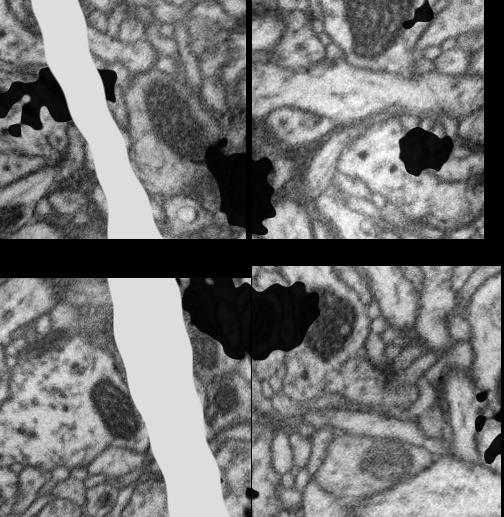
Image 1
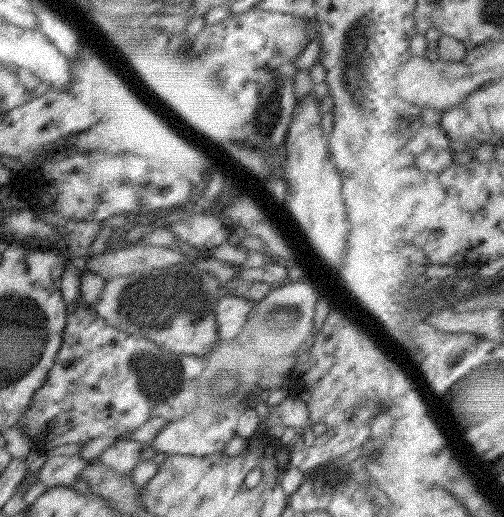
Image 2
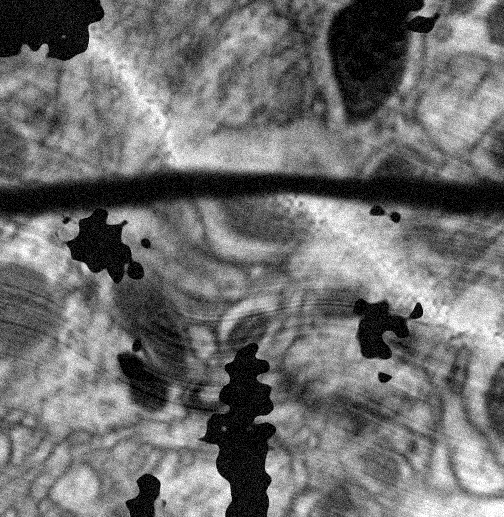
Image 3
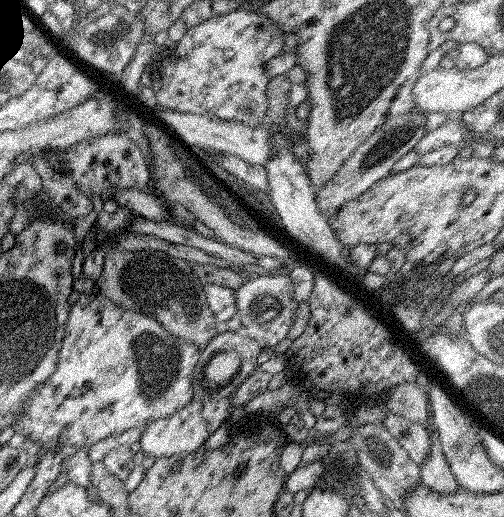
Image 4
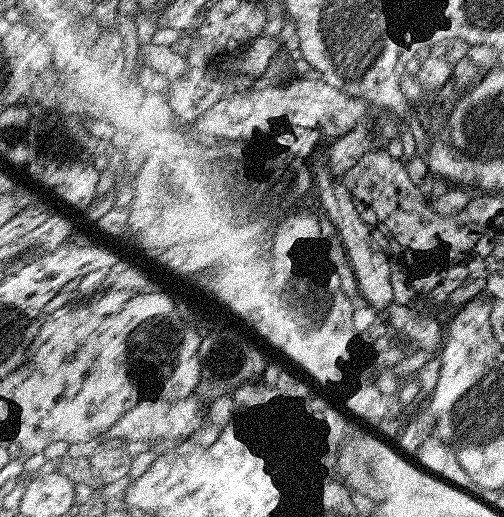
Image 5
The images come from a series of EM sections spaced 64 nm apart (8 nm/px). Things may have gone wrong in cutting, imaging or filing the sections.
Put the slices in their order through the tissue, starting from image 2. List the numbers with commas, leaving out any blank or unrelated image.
2, 4, 3, 5, 1

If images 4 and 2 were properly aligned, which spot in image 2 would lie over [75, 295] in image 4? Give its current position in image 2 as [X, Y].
[68, 310]

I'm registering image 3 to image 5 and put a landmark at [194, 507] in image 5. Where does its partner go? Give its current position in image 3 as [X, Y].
[197, 506]

